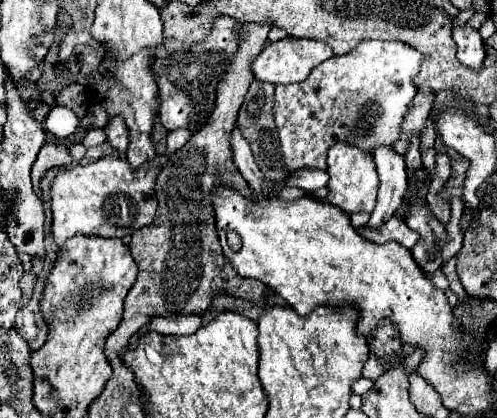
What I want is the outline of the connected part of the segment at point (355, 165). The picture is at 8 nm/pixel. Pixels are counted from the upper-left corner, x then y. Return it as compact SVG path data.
M345 141L335 143L329 149L327 155L327 163L329 163L329 203L339 207L341 211L353 213L353 211L373 211L375 199L377 199L377 189L379 189L379 175L375 169L375 161L373 155L359 149L357 145L349 145Z

